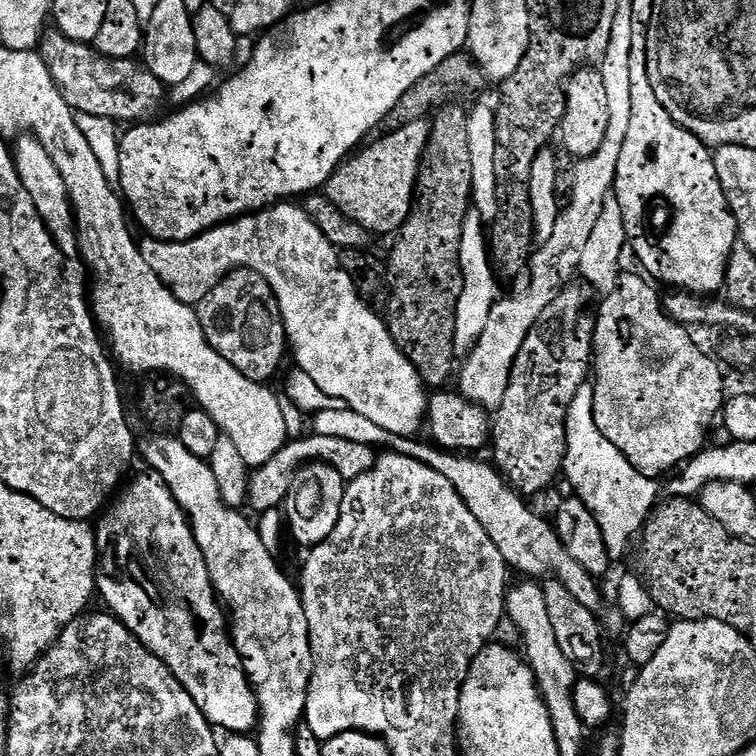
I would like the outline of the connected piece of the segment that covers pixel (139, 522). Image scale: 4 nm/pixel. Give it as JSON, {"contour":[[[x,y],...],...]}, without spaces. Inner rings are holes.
{"contour":[[[144,470],[144,473],[142,473],[128,489],[126,488],[127,487],[125,487],[123,491],[107,505],[106,511],[99,517],[99,520],[101,519],[100,524],[97,523],[95,525],[96,551],[98,553],[96,590],[99,599],[104,599],[105,602],[108,603],[107,611],[115,616],[117,620],[122,621],[124,625],[139,638],[142,642],[142,646],[144,648],[149,648],[150,651],[152,651],[156,657],[171,670],[174,674],[174,678],[178,678],[178,682],[182,682],[182,686],[190,694],[190,698],[194,698],[198,710],[202,710],[202,714],[208,719],[209,724],[212,725],[213,729],[221,730],[220,728],[225,728],[223,731],[228,734],[251,733],[258,724],[258,705],[256,702],[254,685],[248,680],[248,676],[244,672],[244,660],[238,654],[236,645],[232,642],[230,628],[226,623],[225,609],[222,607],[221,601],[216,595],[216,589],[212,587],[210,570],[202,558],[202,550],[198,550],[198,542],[192,533],[191,524],[188,523],[188,515],[180,508],[180,503],[176,501],[174,494],[168,489],[166,482],[157,474],[157,472]]]}

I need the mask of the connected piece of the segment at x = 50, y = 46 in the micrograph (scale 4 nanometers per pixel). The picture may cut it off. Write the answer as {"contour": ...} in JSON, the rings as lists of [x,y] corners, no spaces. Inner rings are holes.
{"contour":[[[59,30],[45,31],[40,38],[38,51],[40,57],[46,62],[46,70],[50,70],[50,78],[54,78],[62,98],[66,98],[66,102],[72,107],[73,112],[98,115],[100,118],[115,122],[121,122],[121,120],[148,122],[161,115],[160,107],[164,104],[164,96],[166,100],[166,86],[161,80],[154,78],[152,71],[144,67],[143,63],[132,58],[123,60],[104,56],[91,43],[72,41]]]}

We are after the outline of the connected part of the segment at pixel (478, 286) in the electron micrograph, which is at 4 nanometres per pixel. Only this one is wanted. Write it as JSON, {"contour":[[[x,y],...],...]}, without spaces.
{"contour":[[[474,210],[469,211],[466,222],[462,226],[460,269],[462,270],[462,298],[458,298],[456,354],[457,357],[464,358],[482,338],[482,332],[486,330],[486,321],[490,318],[490,310],[494,310],[497,299],[501,295],[500,288],[496,285],[498,273],[490,255],[490,240],[480,215]]]}

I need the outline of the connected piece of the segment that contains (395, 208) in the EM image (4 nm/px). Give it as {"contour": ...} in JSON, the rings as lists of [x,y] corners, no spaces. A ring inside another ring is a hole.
{"contour":[[[428,120],[410,122],[410,126],[402,126],[402,130],[394,130],[379,138],[381,140],[374,141],[369,148],[361,147],[355,154],[349,155],[332,173],[332,177],[322,189],[323,195],[327,196],[330,202],[334,202],[334,206],[338,206],[338,210],[342,210],[346,218],[354,218],[358,226],[377,237],[388,236],[391,232],[392,235],[399,233],[410,214],[412,195],[416,192],[416,179],[420,173],[420,159],[424,156],[430,138],[430,124]]]}

